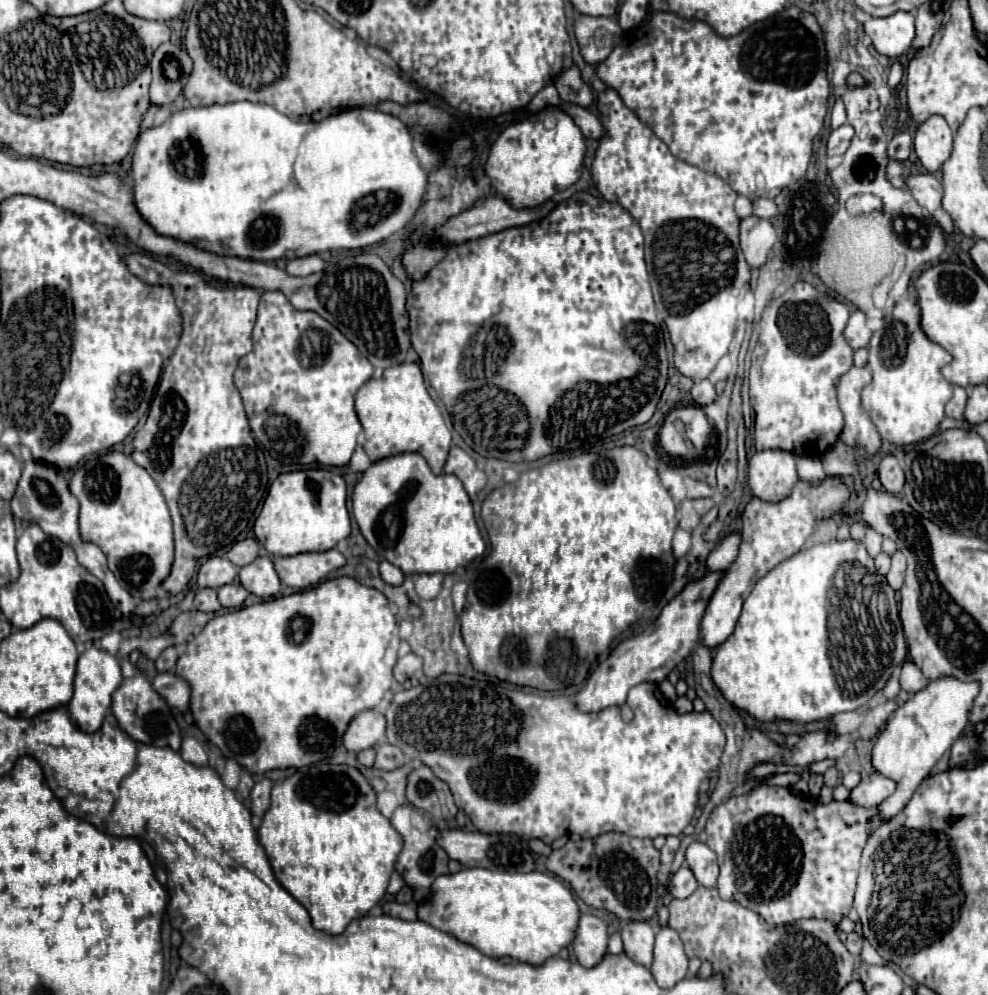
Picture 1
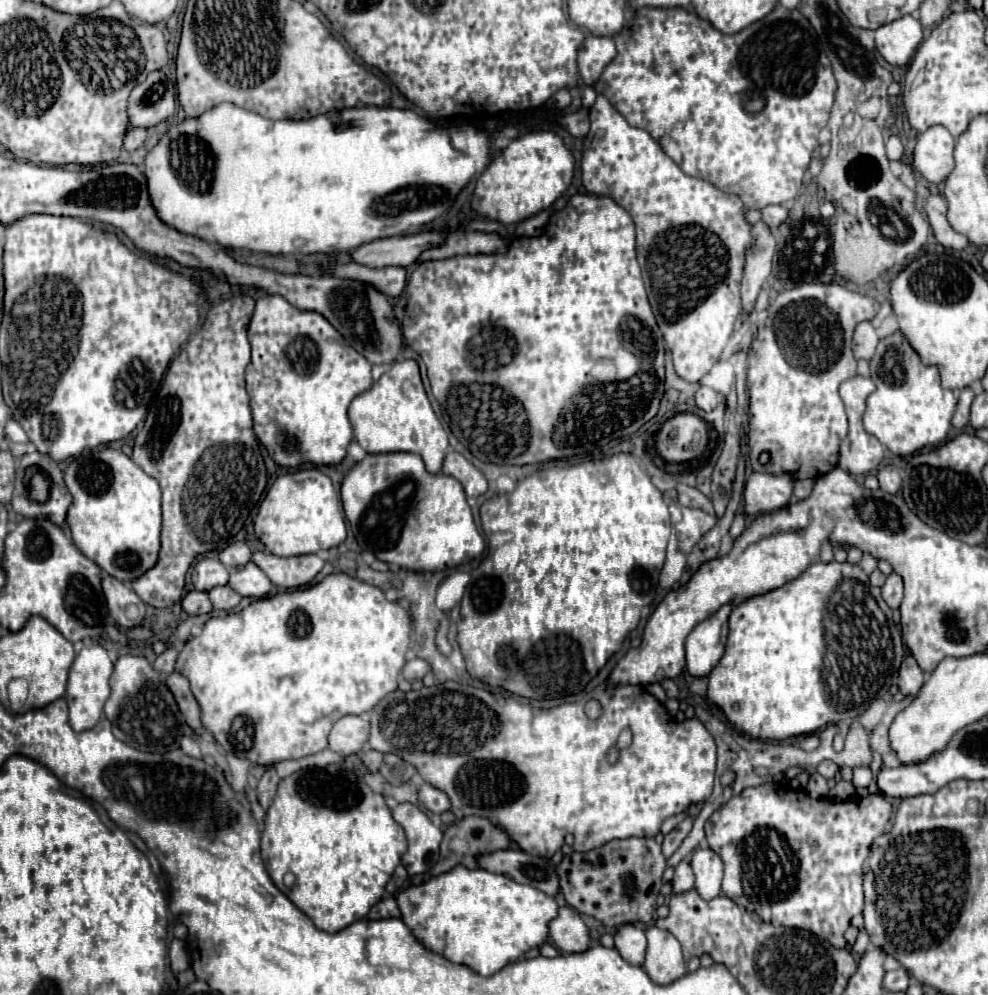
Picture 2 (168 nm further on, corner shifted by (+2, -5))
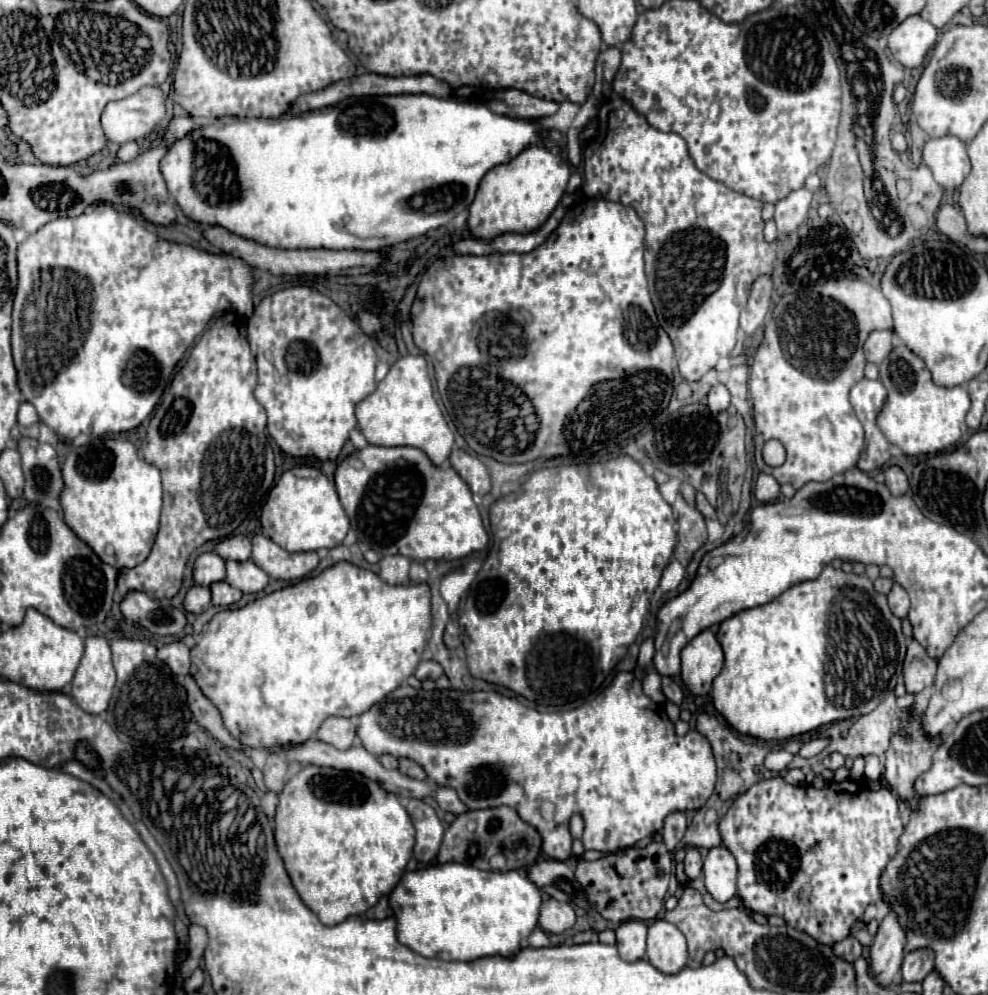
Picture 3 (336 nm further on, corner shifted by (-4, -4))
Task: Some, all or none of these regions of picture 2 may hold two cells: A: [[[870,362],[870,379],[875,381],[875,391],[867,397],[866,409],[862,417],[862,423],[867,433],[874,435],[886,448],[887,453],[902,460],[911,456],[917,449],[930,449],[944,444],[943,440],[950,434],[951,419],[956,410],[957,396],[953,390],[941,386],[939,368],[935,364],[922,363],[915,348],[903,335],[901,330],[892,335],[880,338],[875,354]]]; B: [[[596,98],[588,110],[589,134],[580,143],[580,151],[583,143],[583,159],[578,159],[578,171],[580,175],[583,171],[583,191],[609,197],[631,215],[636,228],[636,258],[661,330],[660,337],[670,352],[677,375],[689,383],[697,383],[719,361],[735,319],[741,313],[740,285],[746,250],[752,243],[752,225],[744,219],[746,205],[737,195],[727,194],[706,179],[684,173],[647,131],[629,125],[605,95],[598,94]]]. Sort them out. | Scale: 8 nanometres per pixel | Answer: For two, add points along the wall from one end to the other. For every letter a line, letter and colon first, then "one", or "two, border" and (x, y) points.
A: one
B: one

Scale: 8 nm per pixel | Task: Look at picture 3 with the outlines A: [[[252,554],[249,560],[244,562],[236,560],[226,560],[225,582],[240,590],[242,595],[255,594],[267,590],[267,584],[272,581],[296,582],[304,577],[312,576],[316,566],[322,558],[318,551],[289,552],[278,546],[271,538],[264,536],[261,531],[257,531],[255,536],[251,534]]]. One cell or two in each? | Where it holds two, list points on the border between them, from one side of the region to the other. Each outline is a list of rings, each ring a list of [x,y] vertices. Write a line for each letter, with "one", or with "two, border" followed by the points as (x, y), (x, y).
A: two, border (249, 559), (258, 565), (272, 580)

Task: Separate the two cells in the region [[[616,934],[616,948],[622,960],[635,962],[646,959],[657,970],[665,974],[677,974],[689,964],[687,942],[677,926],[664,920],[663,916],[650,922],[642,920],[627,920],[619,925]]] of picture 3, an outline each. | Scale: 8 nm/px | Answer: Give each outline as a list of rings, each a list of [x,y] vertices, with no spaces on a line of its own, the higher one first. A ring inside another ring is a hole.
[[[663,916],[648,922],[645,959],[665,974],[677,974],[689,964],[685,936]]]
[[[627,920],[614,931],[616,934],[616,948],[622,960],[635,962],[646,957],[648,922]]]

